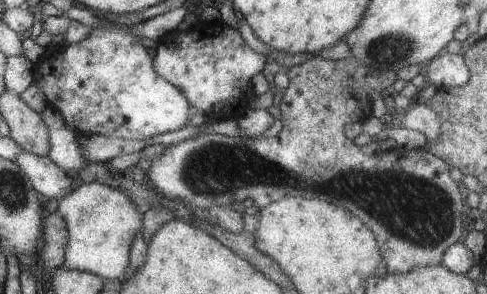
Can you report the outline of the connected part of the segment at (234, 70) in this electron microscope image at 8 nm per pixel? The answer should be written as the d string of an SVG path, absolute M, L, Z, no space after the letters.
M217 19L213 22L204 23L202 20L195 24L191 30L183 32L169 32L155 42L155 56L152 59L152 68L157 77L175 86L187 100L187 104L195 111L207 114L208 119L237 120L241 117L253 96L250 80L252 76L263 70L268 57L257 54L246 46L237 30L227 26Z

